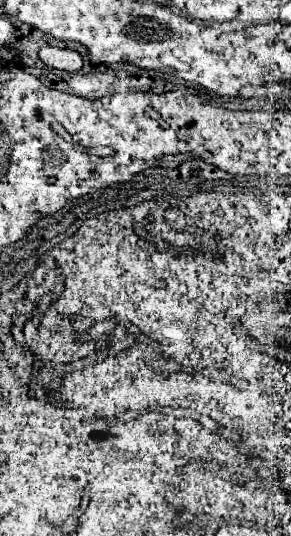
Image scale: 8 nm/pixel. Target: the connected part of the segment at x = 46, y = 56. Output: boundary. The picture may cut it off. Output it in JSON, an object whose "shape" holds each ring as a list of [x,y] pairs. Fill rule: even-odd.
{"shape":[[[42,47],[39,51],[39,58],[52,69],[60,71],[80,71],[82,69],[82,55],[72,49],[60,49],[60,47]]]}

